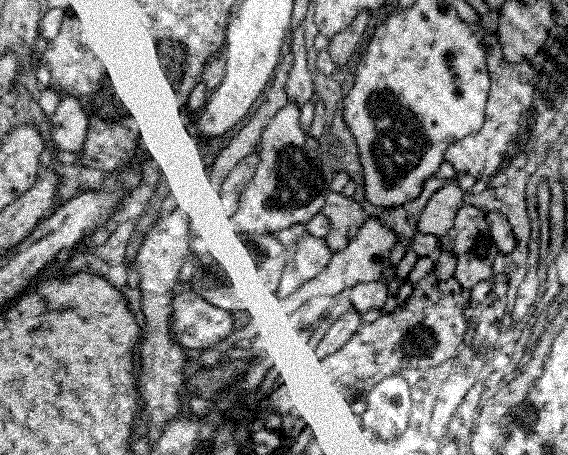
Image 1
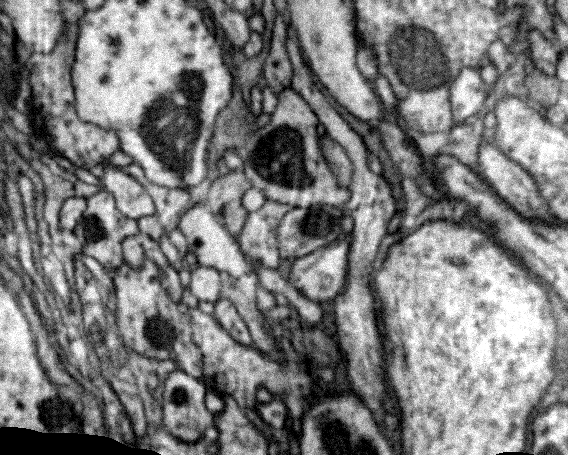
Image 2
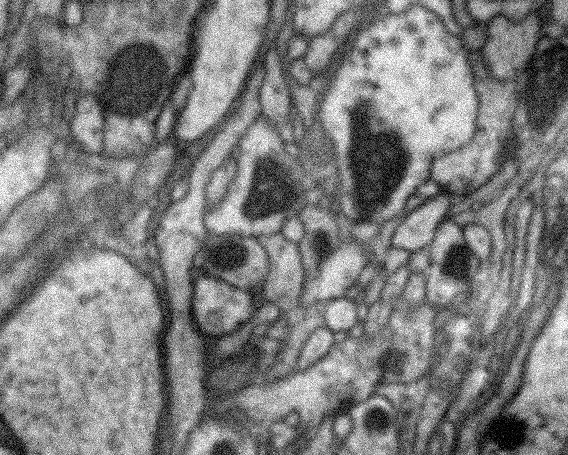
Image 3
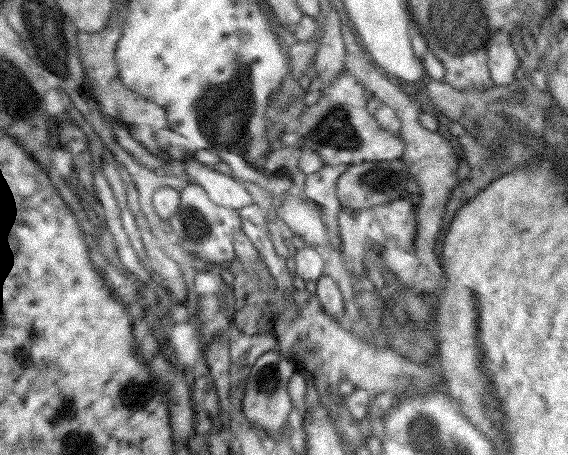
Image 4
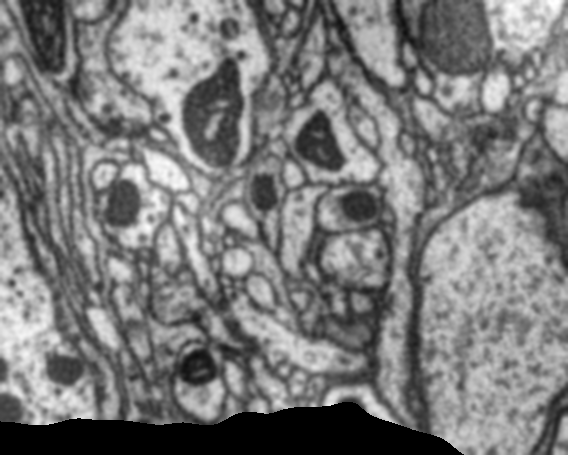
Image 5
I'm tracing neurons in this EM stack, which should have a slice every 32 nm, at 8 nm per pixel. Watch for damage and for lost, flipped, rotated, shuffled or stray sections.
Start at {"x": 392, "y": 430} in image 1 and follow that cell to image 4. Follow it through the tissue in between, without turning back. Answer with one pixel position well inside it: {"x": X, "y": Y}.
{"x": 266, "y": 403}

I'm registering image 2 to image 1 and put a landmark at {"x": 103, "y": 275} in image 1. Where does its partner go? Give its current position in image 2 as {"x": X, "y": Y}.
{"x": 421, "y": 226}

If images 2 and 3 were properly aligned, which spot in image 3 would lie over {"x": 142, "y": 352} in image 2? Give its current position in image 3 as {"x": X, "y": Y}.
{"x": 413, "y": 378}

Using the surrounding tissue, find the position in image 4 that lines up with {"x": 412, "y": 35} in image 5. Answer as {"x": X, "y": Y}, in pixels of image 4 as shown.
{"x": 421, "y": 29}

